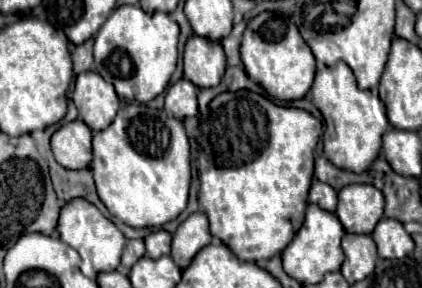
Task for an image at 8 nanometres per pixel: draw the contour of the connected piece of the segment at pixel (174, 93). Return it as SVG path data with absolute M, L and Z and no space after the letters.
M186 78L178 80L166 92L166 106L164 106L166 114L172 118L178 118L178 120L196 116L198 114L196 96L198 96L198 88L190 80L186 80Z

